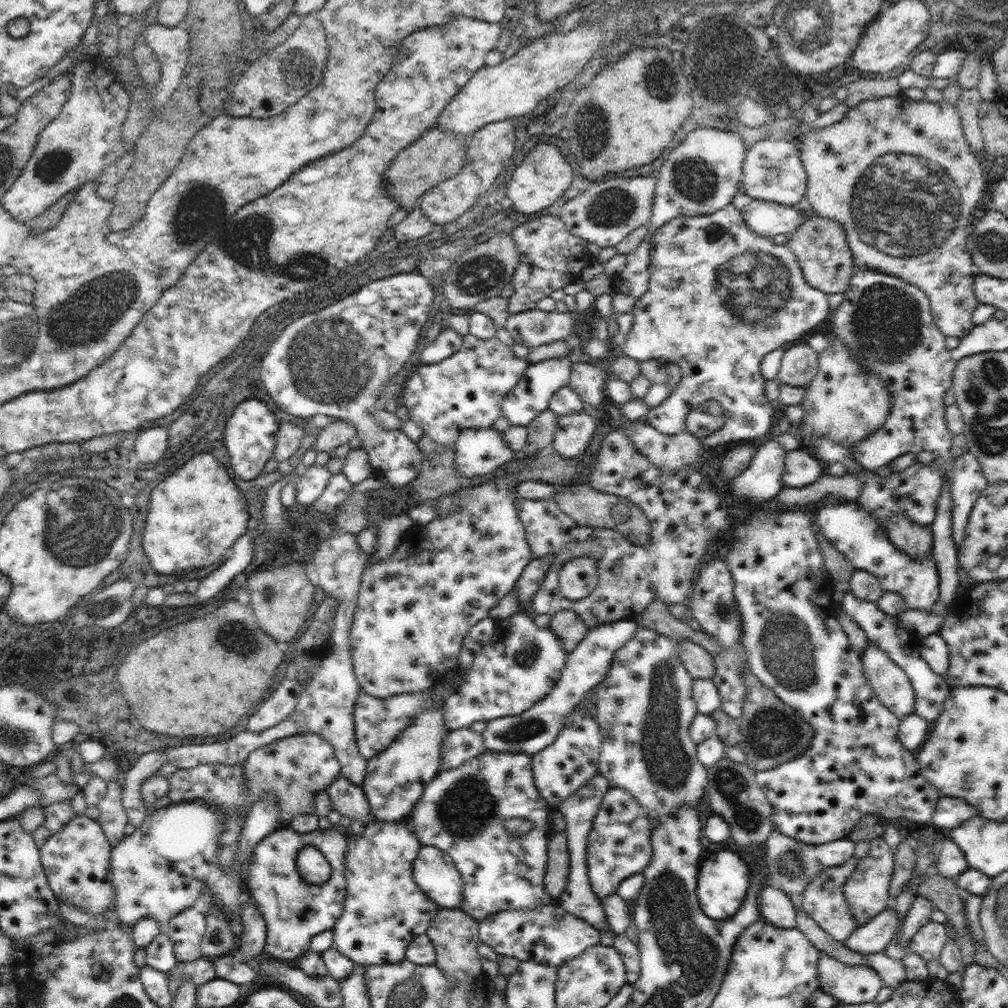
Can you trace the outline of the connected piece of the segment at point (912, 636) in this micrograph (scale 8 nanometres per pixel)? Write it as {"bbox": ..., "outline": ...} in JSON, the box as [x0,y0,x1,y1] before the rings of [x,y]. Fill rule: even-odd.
{"bbox":[839,591,951,721],"outline":[[[848,591],[839,605],[866,632],[868,644],[878,645],[885,650],[891,660],[908,676],[915,692],[916,714],[927,721],[937,720],[950,694],[951,686],[944,677],[936,675],[936,672],[932,671],[926,660],[922,658],[921,639],[918,635],[900,626],[897,617],[882,611],[876,601],[858,599]]]}

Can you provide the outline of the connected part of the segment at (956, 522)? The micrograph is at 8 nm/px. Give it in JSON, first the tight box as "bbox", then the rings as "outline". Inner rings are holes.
{"bbox":[951,451,988,548],"outline":[[[970,451],[960,457],[953,457],[951,476],[952,538],[956,548],[962,546],[968,519],[979,494],[988,486],[978,459]]]}

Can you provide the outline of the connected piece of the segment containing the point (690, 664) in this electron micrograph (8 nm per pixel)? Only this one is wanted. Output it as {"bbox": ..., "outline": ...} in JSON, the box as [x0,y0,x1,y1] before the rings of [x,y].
{"bbox":[678,639,714,679],"outline":[[[688,639],[678,642],[679,658],[686,671],[693,679],[714,677],[713,656],[706,651],[701,645],[692,643]]]}

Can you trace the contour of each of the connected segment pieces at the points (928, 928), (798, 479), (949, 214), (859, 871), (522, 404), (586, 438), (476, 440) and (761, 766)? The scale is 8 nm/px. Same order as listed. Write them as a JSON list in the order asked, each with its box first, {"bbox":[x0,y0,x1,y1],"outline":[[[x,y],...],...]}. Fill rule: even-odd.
[{"bbox":[907,921,948,962],"outline":[[[928,921],[911,938],[907,952],[918,953],[926,962],[932,957],[939,958],[942,947],[948,940],[944,923]]]},{"bbox":[782,448,826,488],"outline":[[[804,448],[787,451],[783,466],[782,484],[788,488],[810,486],[825,472],[826,467],[812,452]]]},{"bbox":[798,94,987,339],"outline":[[[903,94],[896,97],[868,99],[850,107],[849,112],[840,122],[826,126],[826,128],[808,130],[798,143],[800,158],[807,174],[805,206],[820,216],[835,220],[845,230],[855,266],[881,270],[886,274],[903,278],[906,282],[919,286],[928,297],[933,321],[942,335],[964,339],[970,334],[975,325],[972,322],[972,315],[979,302],[973,291],[974,264],[966,242],[966,237],[972,233],[972,229],[965,228],[969,226],[968,218],[976,210],[987,183],[984,180],[984,172],[978,155],[970,148],[968,141],[963,136],[961,119],[955,105],[947,101],[936,103],[925,99],[917,102]]]},{"bbox":[843,837,893,926],"outline":[[[883,837],[871,840],[867,856],[857,860],[854,872],[846,879],[843,893],[857,926],[868,924],[877,914],[887,909],[890,895],[890,883],[893,875],[893,854]]]},{"bbox":[501,354,573,426],"outline":[[[566,354],[560,358],[544,359],[529,364],[524,376],[519,379],[516,386],[502,399],[501,414],[514,426],[527,426],[541,412],[549,408],[549,400],[553,394],[564,386],[569,386],[573,371],[571,358]]]},{"bbox":[553,411,595,458],"outline":[[[584,411],[559,416],[553,442],[557,452],[566,458],[580,456],[594,436],[595,421],[594,417]]]},{"bbox":[455,427,516,478],"outline":[[[494,427],[466,428],[458,437],[455,452],[457,471],[462,478],[490,476],[516,457],[514,452],[500,445],[499,433]]]},{"bbox":[738,668,813,771],"outline":[[[744,668],[746,698],[738,725],[743,738],[738,746],[746,754],[746,764],[754,771],[770,770],[802,756],[813,741],[812,725],[795,708],[780,700],[771,688],[754,677],[749,668]]]}]

